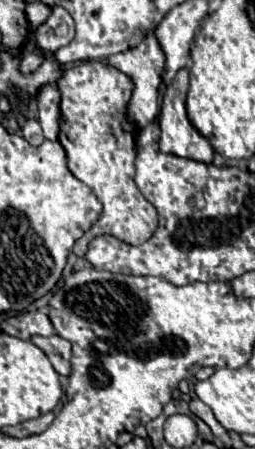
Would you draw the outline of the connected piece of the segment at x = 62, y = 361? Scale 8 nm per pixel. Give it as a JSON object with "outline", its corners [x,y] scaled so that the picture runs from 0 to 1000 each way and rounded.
{"outline":[[[231,746],[200,751],[122,751],[122,764],[137,764],[200,804],[216,826],[231,835],[271,835],[278,831],[278,764]]]}

